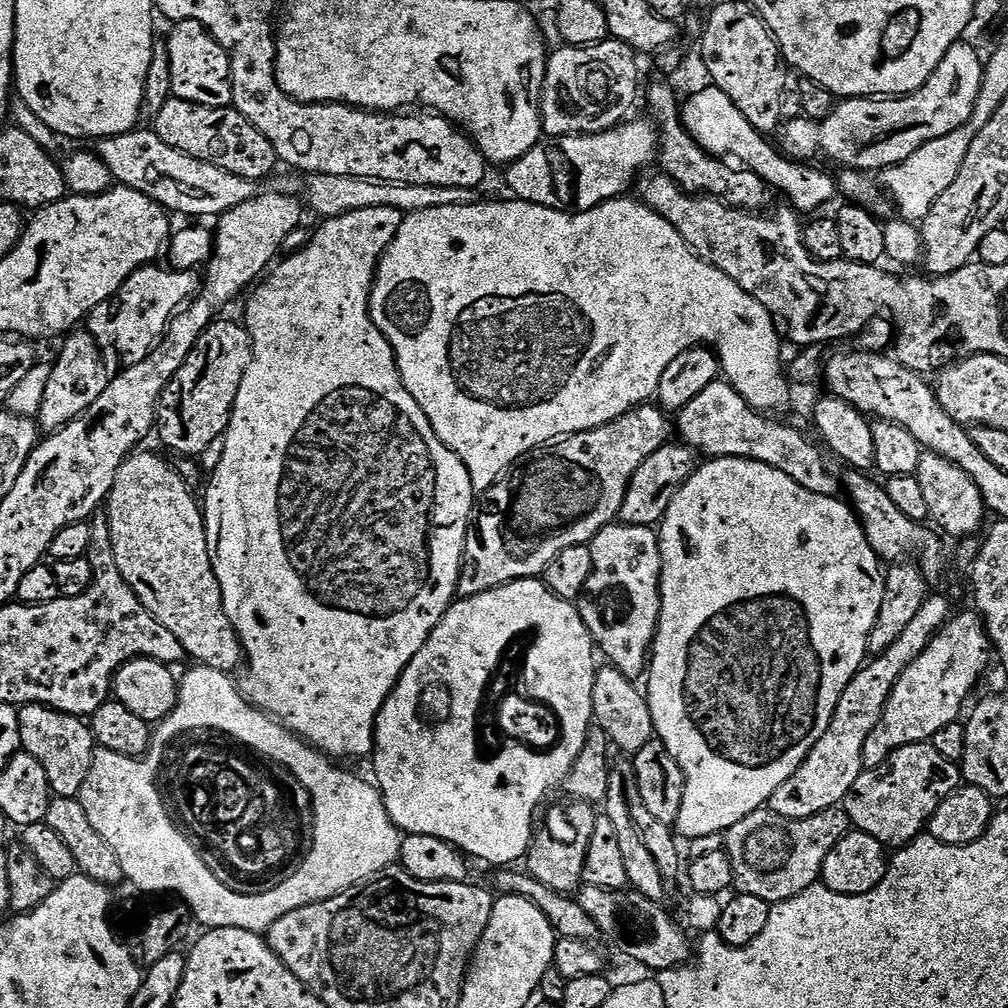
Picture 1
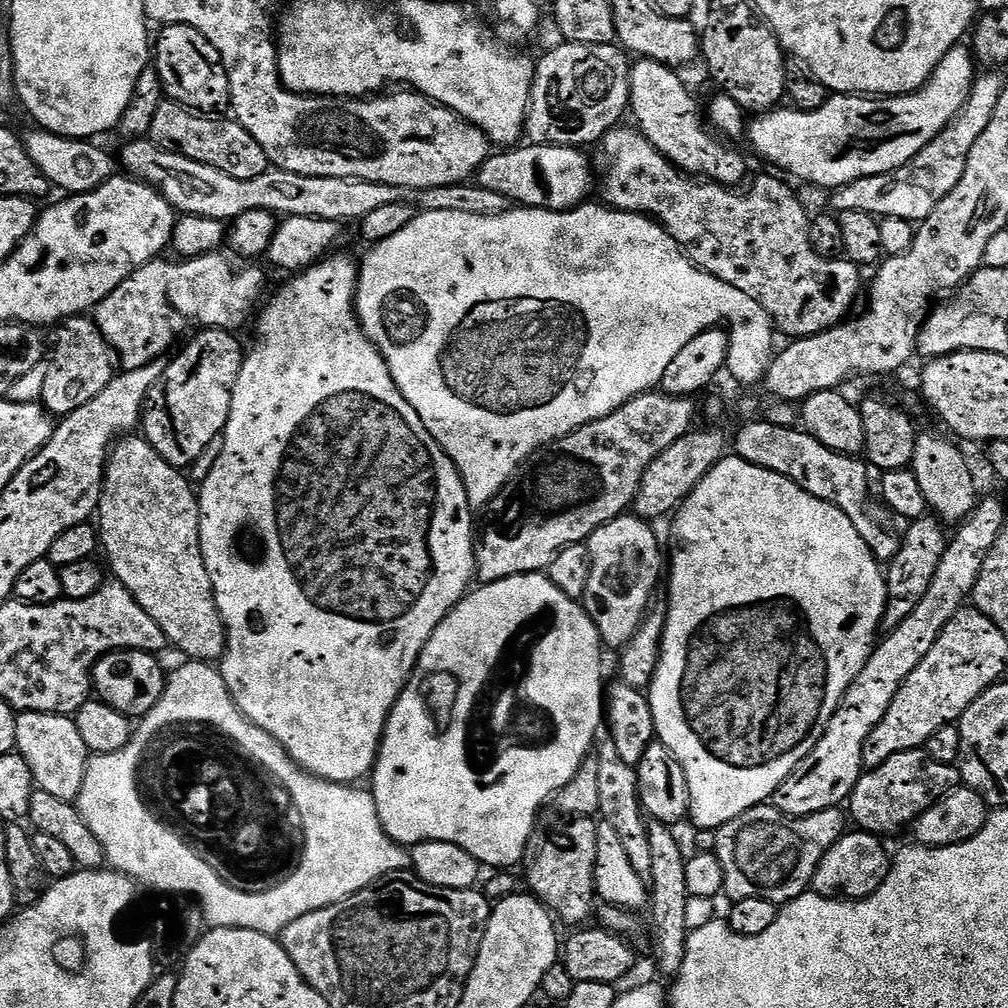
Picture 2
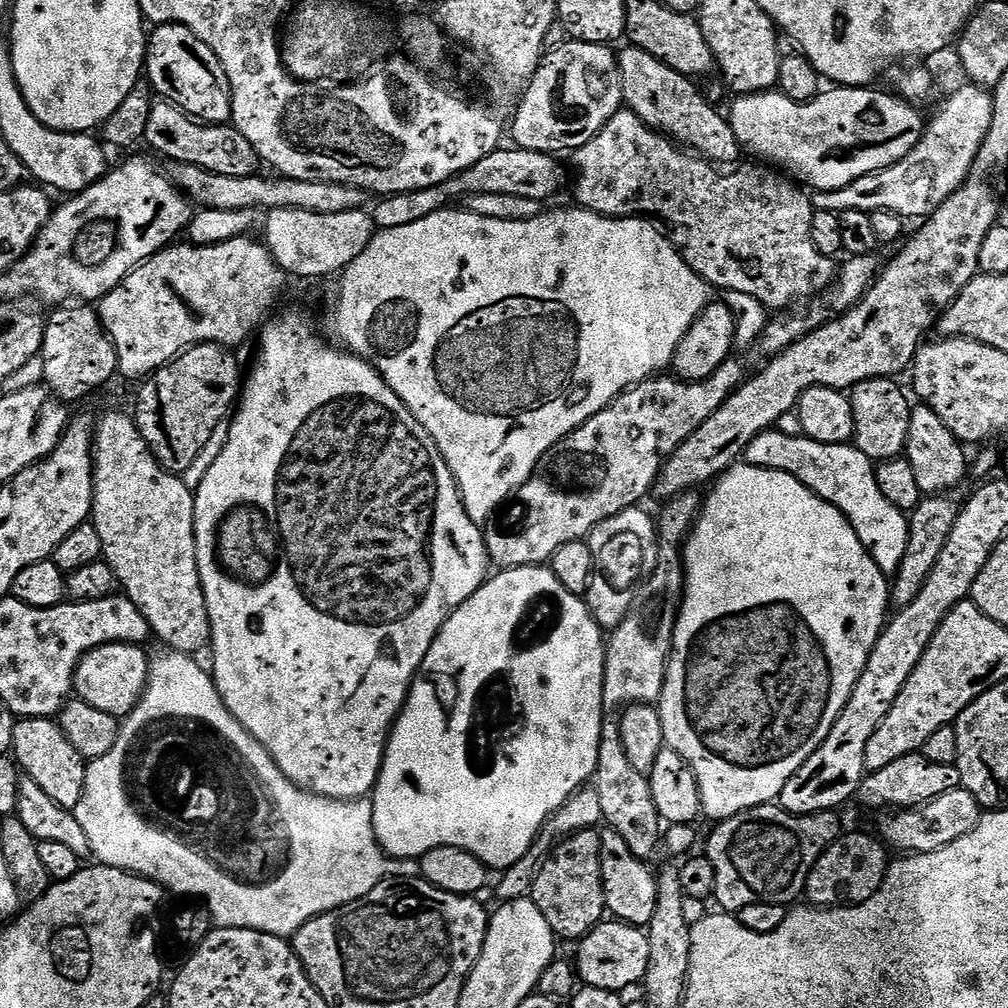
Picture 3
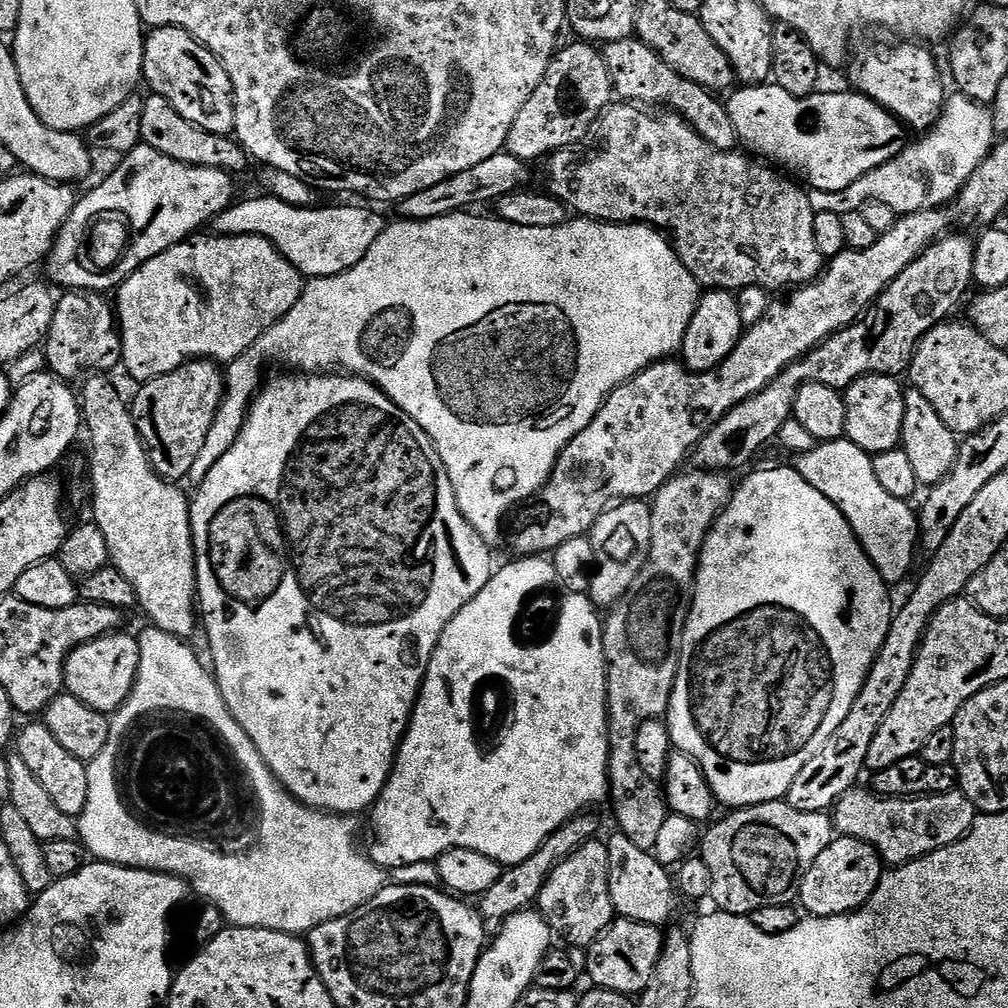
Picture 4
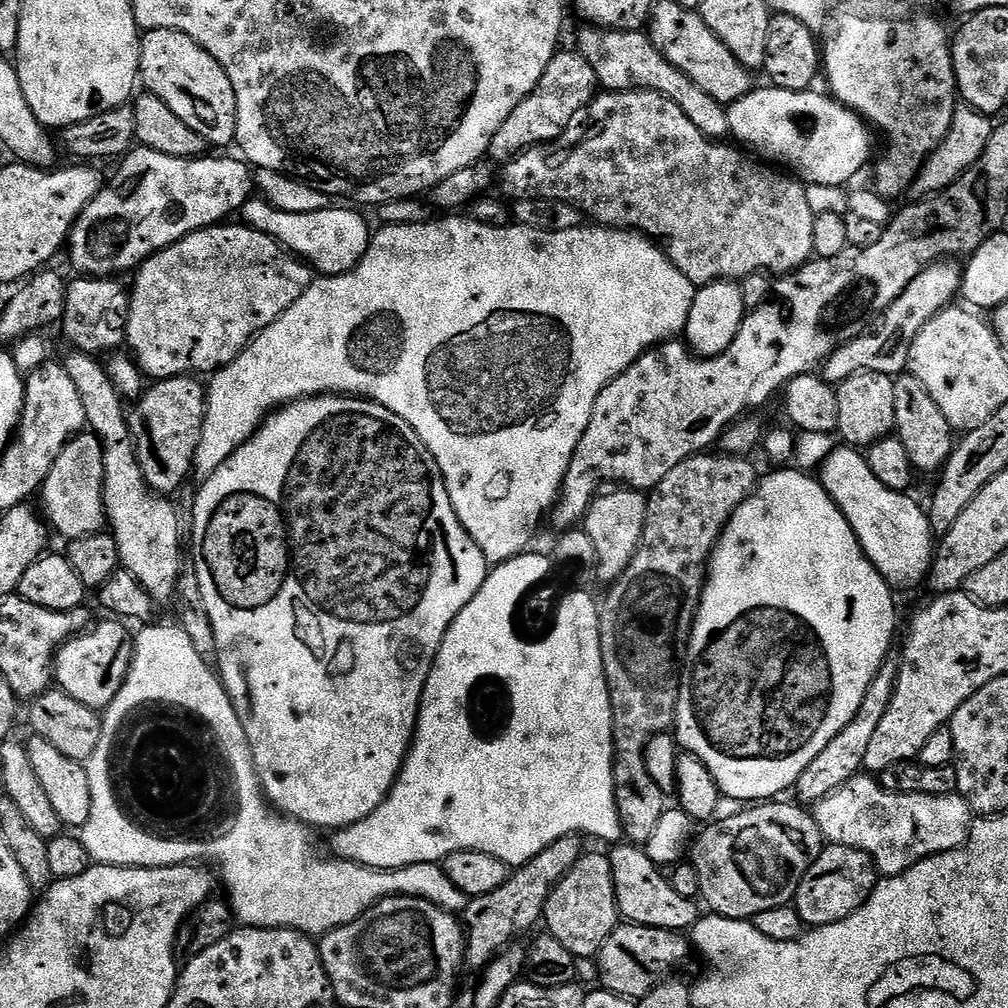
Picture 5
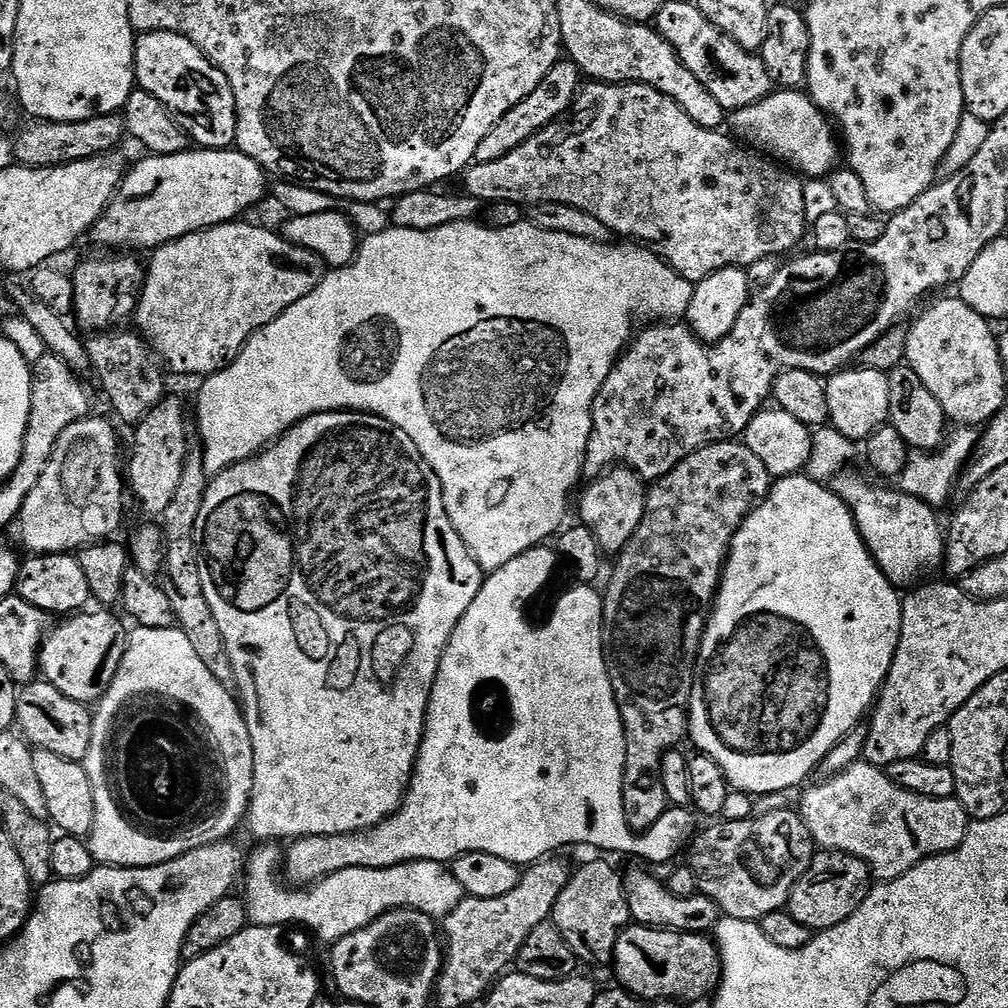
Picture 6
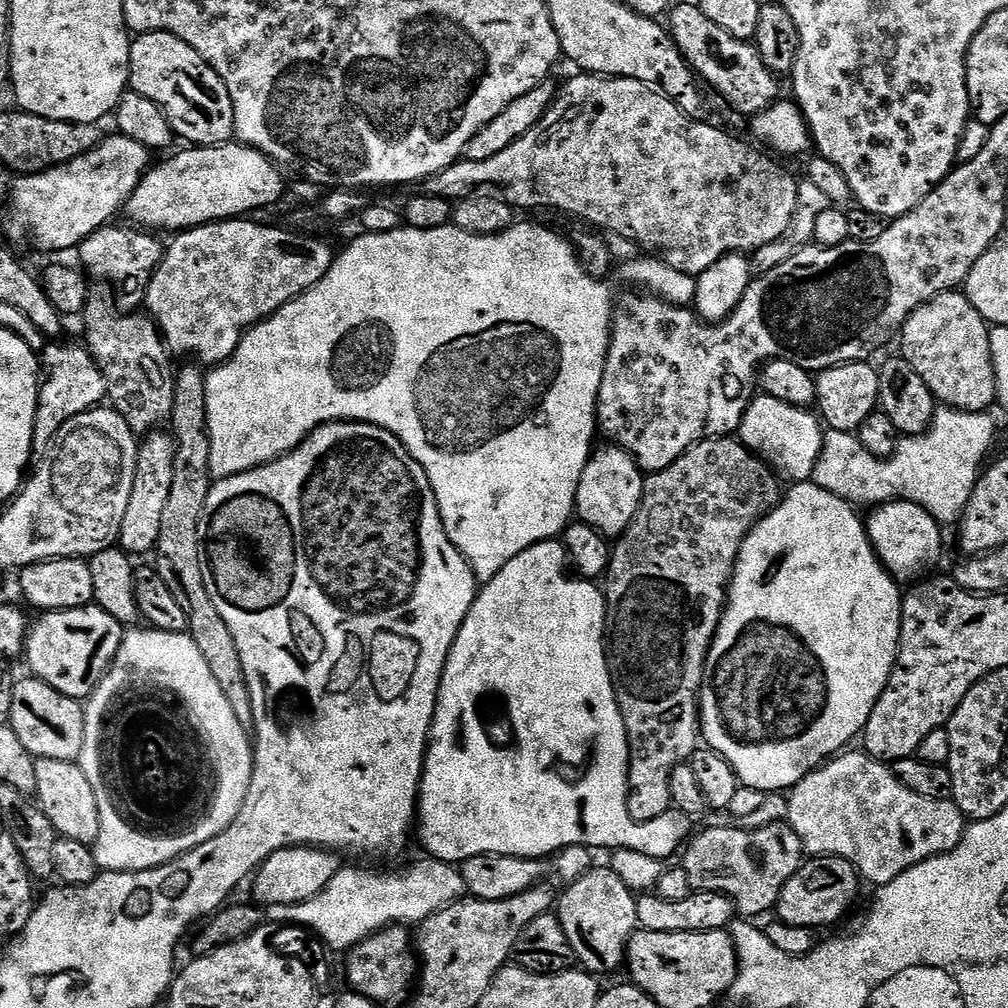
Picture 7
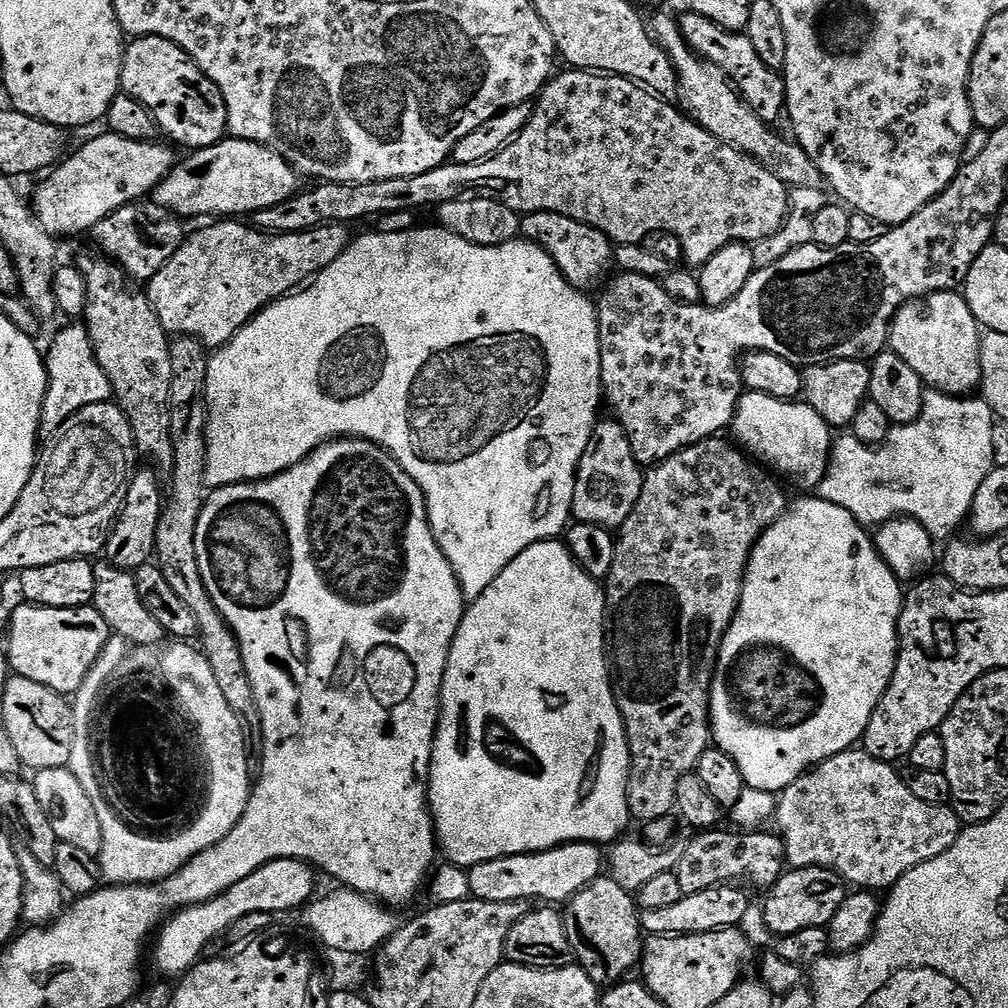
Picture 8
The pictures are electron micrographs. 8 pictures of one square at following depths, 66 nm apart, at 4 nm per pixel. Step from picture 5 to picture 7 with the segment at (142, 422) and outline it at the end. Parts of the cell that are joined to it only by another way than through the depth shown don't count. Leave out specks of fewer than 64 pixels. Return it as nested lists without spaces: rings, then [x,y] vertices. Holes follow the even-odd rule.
[[[157,430],[145,435],[139,441],[139,446],[134,490],[130,490],[130,502],[126,505],[126,518],[122,518],[118,541],[119,547],[136,558],[143,552],[151,553],[158,542],[158,530],[162,530],[162,513],[166,510],[170,486],[174,483],[176,441],[167,431]]]

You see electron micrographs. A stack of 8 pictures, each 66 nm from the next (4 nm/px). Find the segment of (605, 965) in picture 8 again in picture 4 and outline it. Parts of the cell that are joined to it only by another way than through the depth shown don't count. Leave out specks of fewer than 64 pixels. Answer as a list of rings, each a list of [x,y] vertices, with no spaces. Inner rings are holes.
[[[597,838],[578,846],[574,854],[555,868],[542,886],[538,911],[557,937],[580,950],[586,950],[610,927],[616,916],[610,902],[610,878],[608,874],[608,846]]]

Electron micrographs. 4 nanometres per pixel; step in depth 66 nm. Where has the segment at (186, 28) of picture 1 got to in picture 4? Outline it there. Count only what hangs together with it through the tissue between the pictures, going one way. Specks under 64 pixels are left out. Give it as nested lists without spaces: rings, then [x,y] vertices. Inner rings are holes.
[[[153,28],[144,41],[144,75],[155,95],[166,98],[182,118],[202,130],[229,135],[236,127],[232,83],[224,67],[189,32],[181,28]]]

